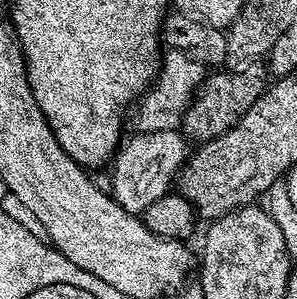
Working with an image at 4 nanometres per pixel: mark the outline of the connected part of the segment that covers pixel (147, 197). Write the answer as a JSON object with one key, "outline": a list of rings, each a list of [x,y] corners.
{"outline":[[[156,130],[155,132],[138,132],[119,147],[113,161],[114,173],[110,176],[109,191],[114,201],[125,212],[141,214],[145,208],[152,206],[156,198],[171,191],[176,177],[186,163],[188,140],[178,130]]]}

